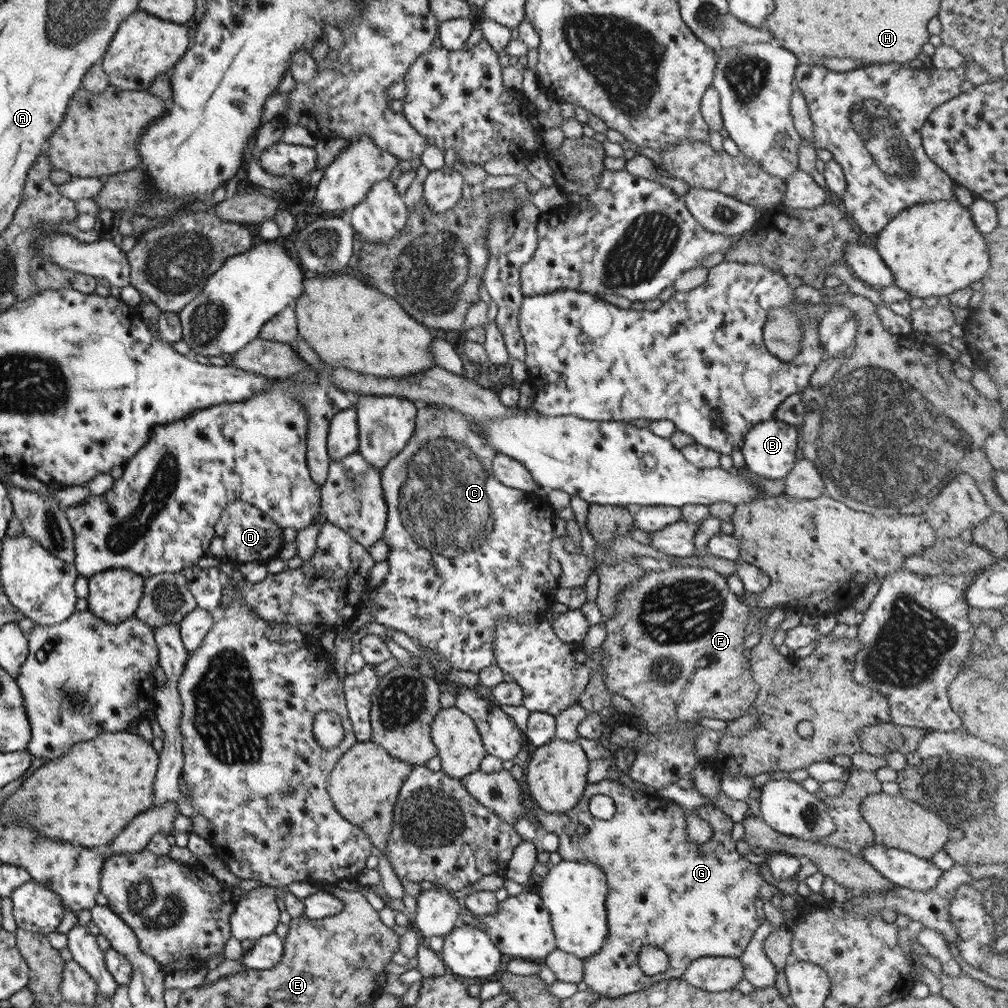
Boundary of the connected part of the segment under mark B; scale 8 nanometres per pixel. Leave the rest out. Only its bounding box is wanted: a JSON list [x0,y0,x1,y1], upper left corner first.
[740,419,797,481]

